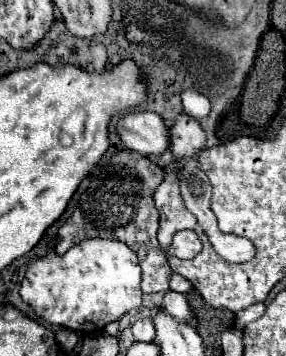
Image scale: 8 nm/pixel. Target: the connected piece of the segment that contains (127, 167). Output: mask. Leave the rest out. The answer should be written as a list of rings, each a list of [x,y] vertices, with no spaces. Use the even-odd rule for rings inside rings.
[[[119,149],[111,157],[103,157],[93,171],[85,177],[83,185],[77,187],[73,201],[73,215],[59,227],[57,231],[57,253],[69,251],[83,239],[89,237],[113,237],[131,247],[141,265],[141,289],[143,293],[167,291],[171,267],[167,265],[165,253],[159,251],[157,243],[157,227],[159,213],[153,203],[153,193],[157,185],[163,181],[165,171],[151,163],[147,157],[139,153],[131,153],[129,149]]]

